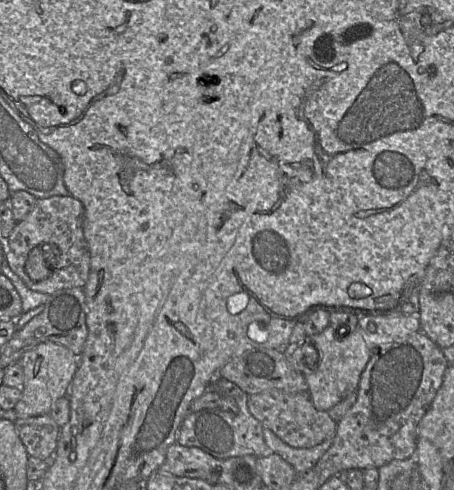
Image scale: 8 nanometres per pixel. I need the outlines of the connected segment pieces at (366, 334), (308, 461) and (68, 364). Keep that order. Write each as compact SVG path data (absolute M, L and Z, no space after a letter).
M400 310L380 312L384 315L357 316L360 333L371 351L420 331L419 313L406 315Z
M263 427L263 438L270 453L276 453L287 461L298 473L304 474L313 468L323 454L331 447L335 435L329 435L323 442L311 448L294 448L283 442L270 429Z
M44 342L25 352L20 363L24 379L22 396L13 408L17 418L50 414L53 403L60 397L69 395L71 381L78 369L78 356L61 344Z

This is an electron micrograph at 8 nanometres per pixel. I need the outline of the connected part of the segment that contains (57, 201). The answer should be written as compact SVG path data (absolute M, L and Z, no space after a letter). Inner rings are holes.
M72 195L51 196L38 198L34 208L19 222L16 222L13 231L5 241L5 259L10 268L32 290L47 294L53 294L61 289L83 288L88 280L90 272L90 253L83 232L84 206ZM42 245L45 260L52 270L51 275L44 280L32 280L25 270L28 255L32 249Z

